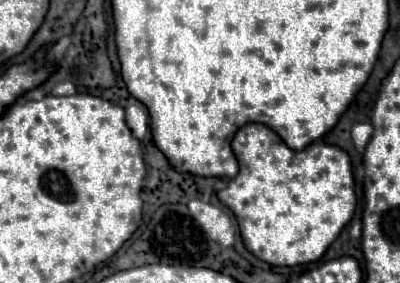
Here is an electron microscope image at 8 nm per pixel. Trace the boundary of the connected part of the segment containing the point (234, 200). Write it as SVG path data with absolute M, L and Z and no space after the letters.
M248 123L240 127L232 139L232 149L236 153L240 173L228 181L226 189L218 191L218 199L222 205L232 209L246 249L258 259L280 267L318 261L340 231L349 224L356 209L352 165L346 151L322 141L316 141L302 151L294 151L262 123Z

